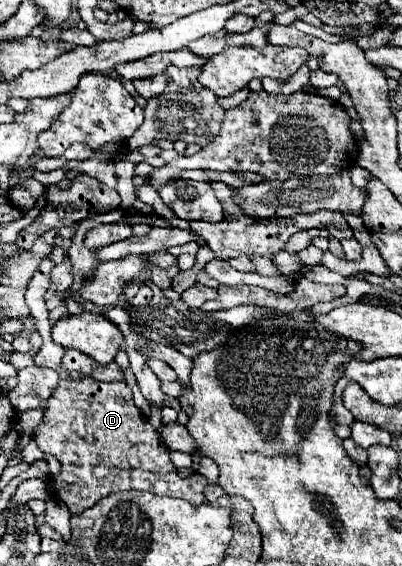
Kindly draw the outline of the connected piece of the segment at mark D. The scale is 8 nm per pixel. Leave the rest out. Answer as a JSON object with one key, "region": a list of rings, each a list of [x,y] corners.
{"region":[[[47,336],[43,338],[41,352],[35,356],[35,364],[59,372],[59,386],[47,400],[49,408],[45,408],[45,416],[33,438],[41,452],[51,454],[61,462],[61,474],[49,481],[53,496],[65,502],[71,514],[79,514],[107,494],[119,490],[167,494],[201,506],[205,502],[203,490],[207,480],[198,472],[187,480],[179,478],[177,468],[169,460],[169,448],[163,446],[149,420],[135,408],[127,382],[97,382],[81,372],[61,372],[59,350],[61,346]]]}

